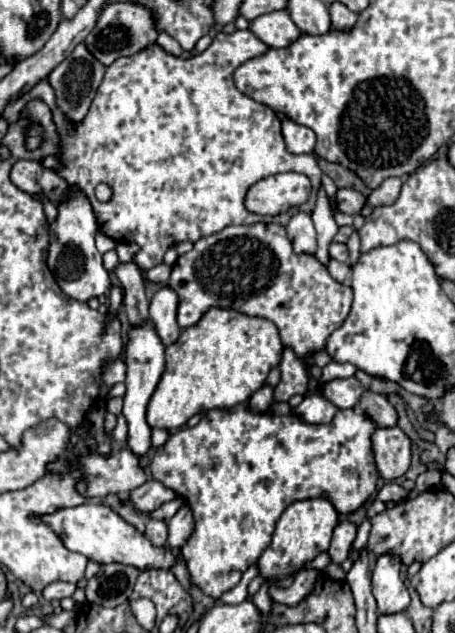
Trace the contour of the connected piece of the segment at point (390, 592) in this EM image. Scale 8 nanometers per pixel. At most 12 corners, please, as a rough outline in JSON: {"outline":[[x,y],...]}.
{"outline":[[382,555],[372,571],[380,615],[408,609],[400,561]]}

